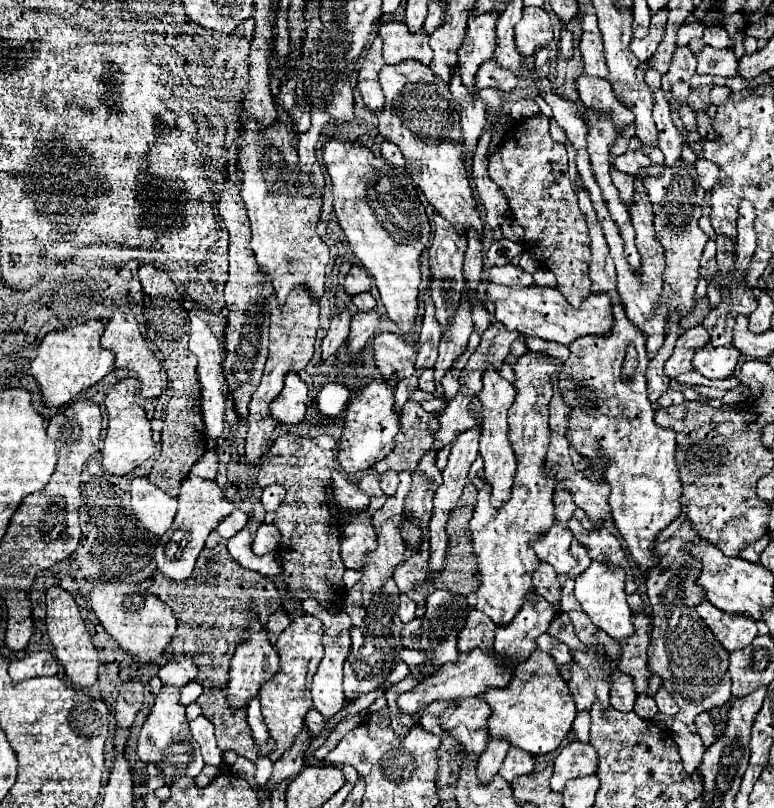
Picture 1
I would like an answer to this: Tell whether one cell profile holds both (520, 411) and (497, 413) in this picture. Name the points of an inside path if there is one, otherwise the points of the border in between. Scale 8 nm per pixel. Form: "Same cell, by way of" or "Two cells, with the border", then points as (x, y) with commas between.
Two cells, with the border (512, 492), (516, 475), (516, 461), (509, 440), (508, 414), (511, 405), (515, 402), (516, 388), (514, 388), (514, 385)

